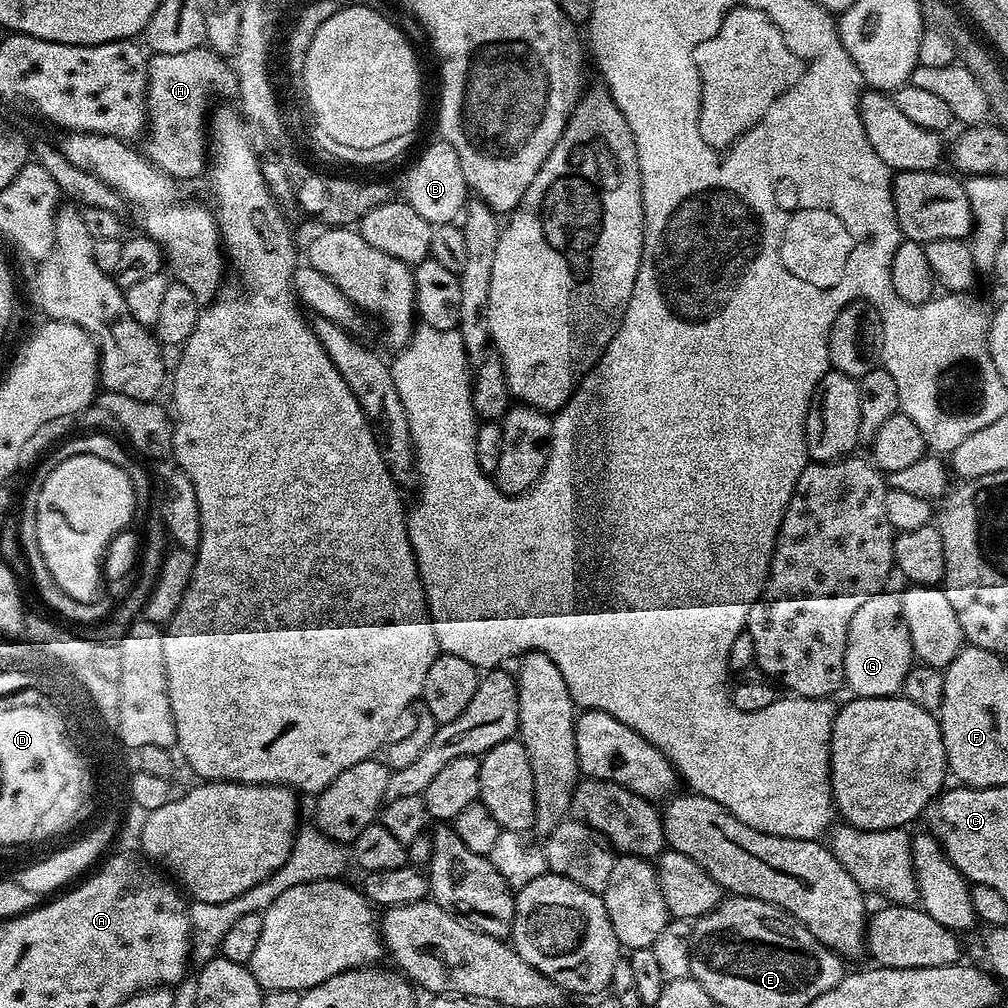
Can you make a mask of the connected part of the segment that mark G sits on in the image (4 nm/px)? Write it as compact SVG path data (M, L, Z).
M882 590L862 606L858 614L850 618L850 630L844 655L844 682L853 688L857 697L894 696L904 687L906 674L914 666L910 634L902 614L902 602L894 591Z

